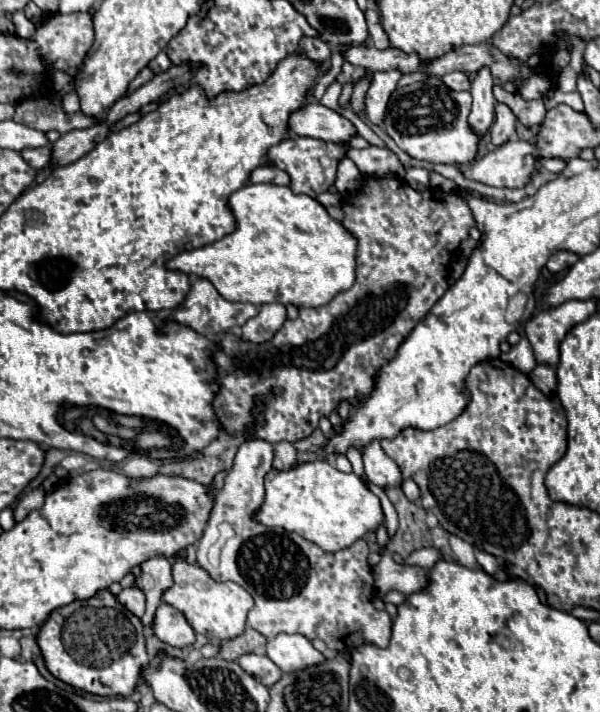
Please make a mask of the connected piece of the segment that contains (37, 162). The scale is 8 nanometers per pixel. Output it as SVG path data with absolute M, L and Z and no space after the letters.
M49 145L37 149L23 149L21 155L33 169L47 169L53 163L53 149Z

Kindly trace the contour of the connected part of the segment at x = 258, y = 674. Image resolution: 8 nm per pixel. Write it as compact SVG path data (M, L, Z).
M247 653L239 659L239 665L253 675L257 681L261 681L263 685L271 687L273 683L277 683L281 679L281 669L277 669L277 665L273 665L273 661L269 661L269 657L265 655L255 655L255 653Z

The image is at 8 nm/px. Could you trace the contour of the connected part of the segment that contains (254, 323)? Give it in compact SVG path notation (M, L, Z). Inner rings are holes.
M275 301L275 303L259 305L257 317L249 319L243 325L241 337L245 337L247 341L253 341L253 343L267 341L285 323L285 319L287 319L287 311L285 311L285 305L283 303Z

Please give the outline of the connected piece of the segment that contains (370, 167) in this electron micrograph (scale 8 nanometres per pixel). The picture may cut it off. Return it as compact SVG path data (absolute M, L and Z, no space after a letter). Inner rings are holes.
M347 145L347 157L355 161L361 173L375 173L375 175L389 175L389 177L405 177L405 169L399 163L397 155L387 147L367 147L367 149L353 149Z

